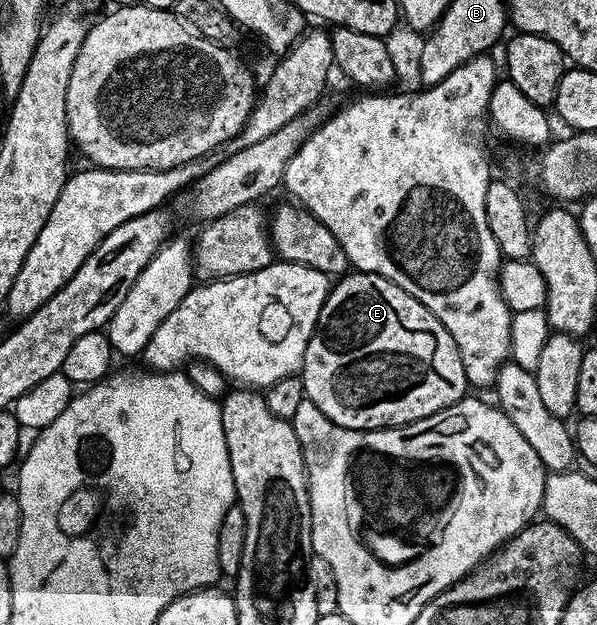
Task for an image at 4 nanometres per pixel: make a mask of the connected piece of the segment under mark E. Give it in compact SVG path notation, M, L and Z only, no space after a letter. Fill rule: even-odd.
M349 272L338 282L319 312L317 329L307 344L299 371L306 399L317 405L323 416L343 428L383 430L423 420L466 397L469 381L459 348L451 332L424 304L378 274Z

